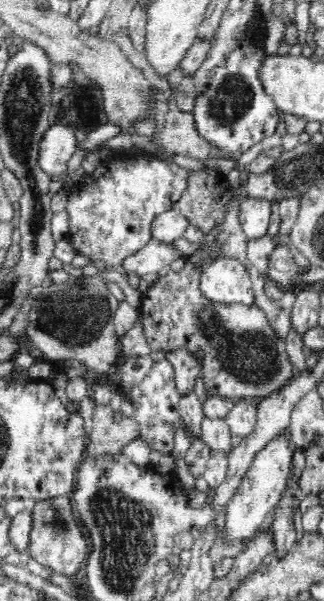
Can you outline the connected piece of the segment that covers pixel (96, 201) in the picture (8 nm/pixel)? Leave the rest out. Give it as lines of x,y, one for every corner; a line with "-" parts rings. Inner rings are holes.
116,152
88,175
83,184
69,190
66,209
70,213
68,234
72,248
91,261
120,265
124,258
153,239
150,226
154,218
174,208
183,198
190,176
192,170
176,161
158,160
152,154

